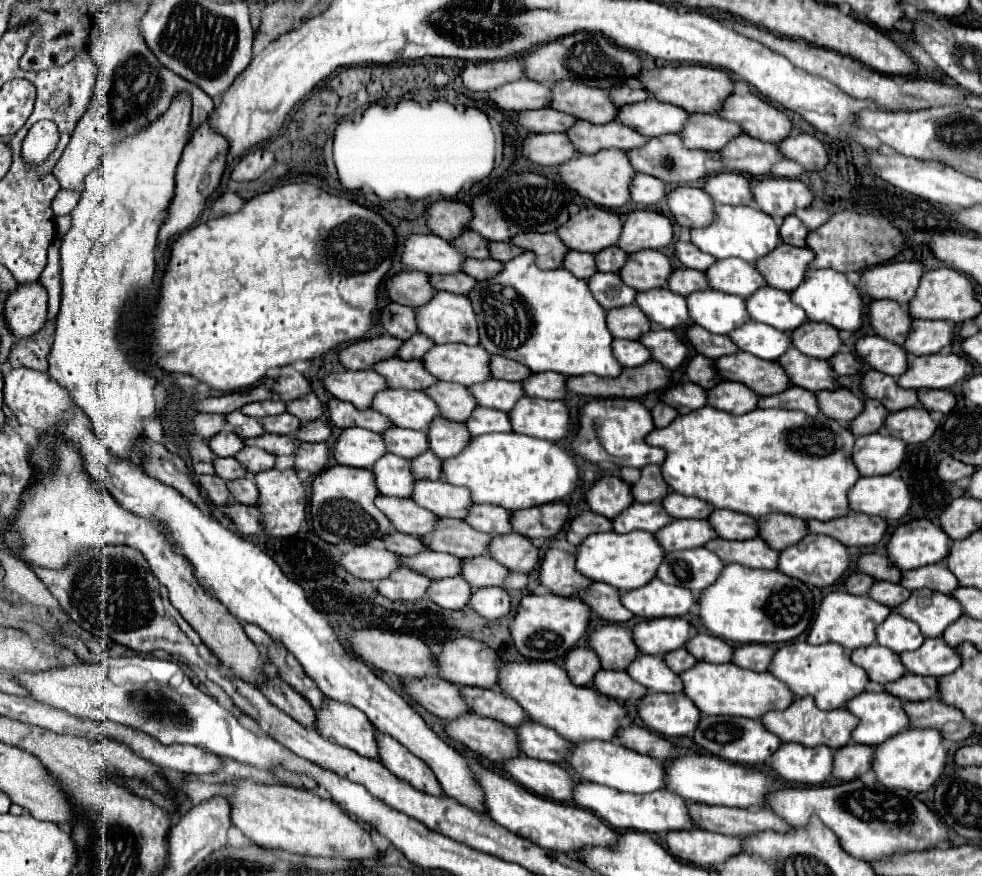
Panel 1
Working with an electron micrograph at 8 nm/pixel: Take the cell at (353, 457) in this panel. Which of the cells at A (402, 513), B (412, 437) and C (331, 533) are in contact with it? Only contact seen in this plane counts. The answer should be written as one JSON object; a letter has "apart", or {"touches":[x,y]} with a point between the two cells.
{"A":"apart","B":{"touches":[383,443]},"C":{"touches":[354,466]}}

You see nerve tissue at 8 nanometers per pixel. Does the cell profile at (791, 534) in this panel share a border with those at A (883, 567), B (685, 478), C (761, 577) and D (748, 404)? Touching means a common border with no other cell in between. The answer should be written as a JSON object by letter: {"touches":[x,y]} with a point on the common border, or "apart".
{"A":"apart","B":{"touches":[783,514]},"C":"apart","D":"apart"}

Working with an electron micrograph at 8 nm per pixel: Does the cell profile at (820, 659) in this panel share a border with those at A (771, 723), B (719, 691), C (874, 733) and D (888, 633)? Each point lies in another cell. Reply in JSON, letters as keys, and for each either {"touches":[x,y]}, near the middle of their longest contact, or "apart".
{"A":{"touches":[816,706]},"B":{"touches":[782,682]},"C":{"touches":[853,697]},"D":"apart"}

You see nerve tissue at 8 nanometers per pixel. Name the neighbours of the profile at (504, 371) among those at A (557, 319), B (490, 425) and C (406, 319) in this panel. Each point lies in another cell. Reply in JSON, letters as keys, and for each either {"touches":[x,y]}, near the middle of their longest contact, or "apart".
{"A":{"touches":[513,360]},"B":"apart","C":"apart"}

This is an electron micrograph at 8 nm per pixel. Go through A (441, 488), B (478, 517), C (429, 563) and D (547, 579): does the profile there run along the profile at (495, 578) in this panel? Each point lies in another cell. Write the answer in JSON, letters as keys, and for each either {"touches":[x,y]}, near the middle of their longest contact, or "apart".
{"A":"apart","B":"apart","C":{"touches":[461,567]},"D":"apart"}

